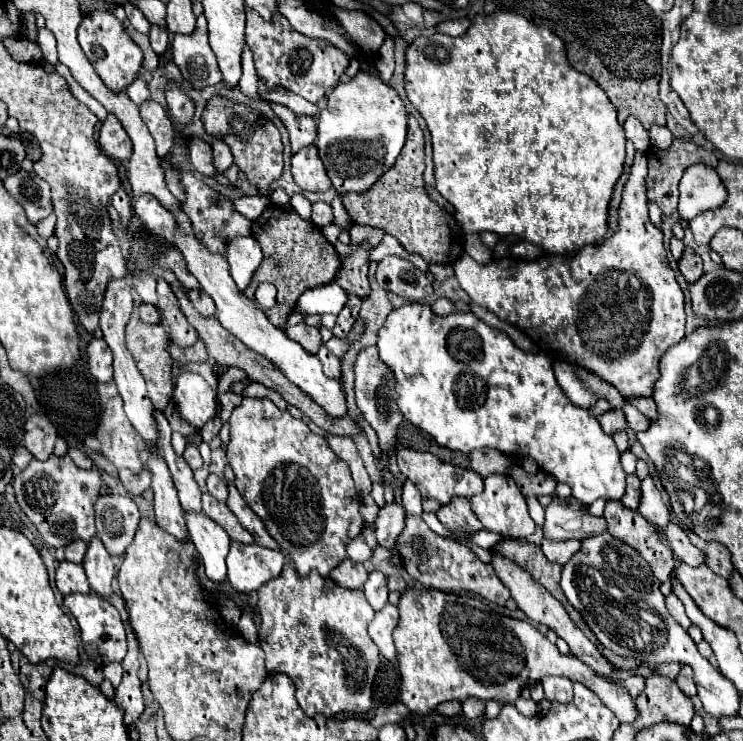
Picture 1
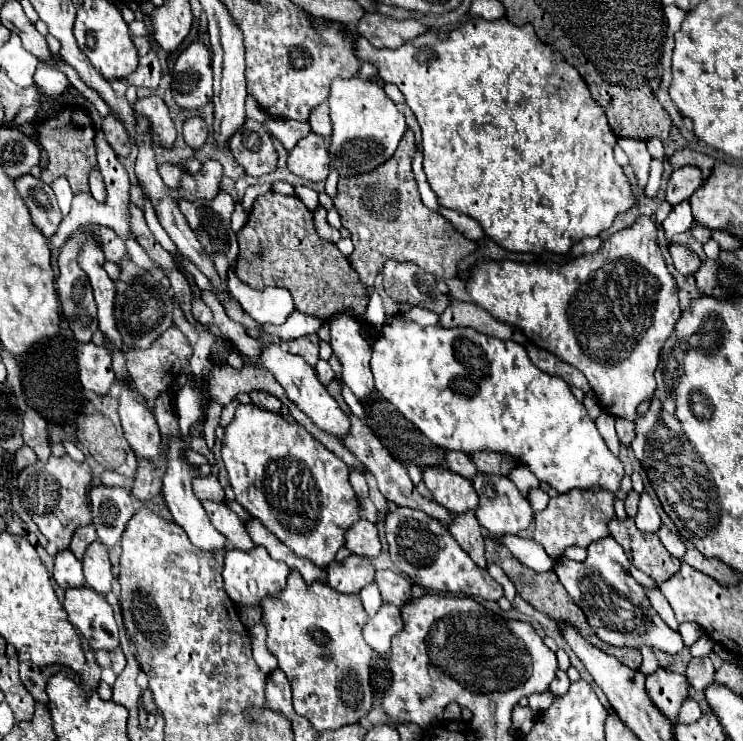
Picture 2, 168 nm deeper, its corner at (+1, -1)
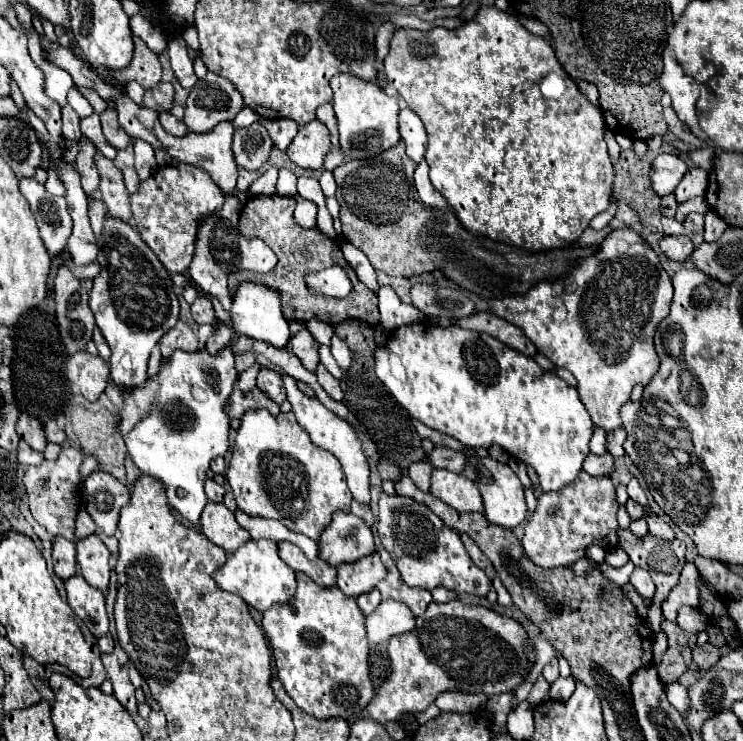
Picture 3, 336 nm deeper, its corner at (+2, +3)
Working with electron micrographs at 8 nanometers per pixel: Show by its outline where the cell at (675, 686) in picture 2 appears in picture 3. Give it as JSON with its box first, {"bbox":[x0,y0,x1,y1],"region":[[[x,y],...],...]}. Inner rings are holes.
{"bbox":[653,631,667,663],"region":[[[659,631],[657,637],[655,637],[655,643],[653,643],[653,663],[659,663],[661,655],[665,651],[667,651],[667,637],[665,637],[663,631]]]}

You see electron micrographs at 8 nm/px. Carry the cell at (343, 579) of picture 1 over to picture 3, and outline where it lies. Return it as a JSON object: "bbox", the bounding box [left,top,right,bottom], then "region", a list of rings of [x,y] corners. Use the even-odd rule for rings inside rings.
{"bbox":[337,553,387,597],"region":[[[373,553],[357,563],[343,563],[337,569],[337,587],[351,597],[359,597],[367,591],[373,591],[381,579],[385,579],[387,571],[379,559],[379,553]]]}

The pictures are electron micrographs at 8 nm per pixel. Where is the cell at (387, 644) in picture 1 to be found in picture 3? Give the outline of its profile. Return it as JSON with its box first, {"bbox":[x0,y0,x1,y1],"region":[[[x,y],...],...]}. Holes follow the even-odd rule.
{"bbox":[365,601,415,643],"region":[[[381,601],[377,611],[365,619],[367,639],[371,643],[383,643],[397,633],[407,633],[415,627],[415,617],[405,607],[405,603],[397,601]]]}

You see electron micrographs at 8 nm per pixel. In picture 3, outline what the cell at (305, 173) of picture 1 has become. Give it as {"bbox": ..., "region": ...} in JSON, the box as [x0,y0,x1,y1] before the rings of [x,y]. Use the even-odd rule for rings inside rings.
{"bbox":[287,119,331,171],"region":[[[315,119],[299,127],[295,139],[287,149],[287,155],[295,165],[315,171],[323,167],[323,157],[329,153],[329,149],[331,149],[329,131],[321,121]]]}

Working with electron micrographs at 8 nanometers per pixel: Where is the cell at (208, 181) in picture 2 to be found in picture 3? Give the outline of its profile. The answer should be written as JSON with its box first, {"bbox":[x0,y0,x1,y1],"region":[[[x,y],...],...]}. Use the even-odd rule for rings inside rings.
{"bbox":[131,163,223,273],"region":[[[183,163],[165,165],[141,181],[137,193],[131,195],[133,225],[141,233],[141,239],[153,249],[159,261],[169,273],[185,273],[195,255],[197,223],[223,207],[223,195],[205,171]]]}

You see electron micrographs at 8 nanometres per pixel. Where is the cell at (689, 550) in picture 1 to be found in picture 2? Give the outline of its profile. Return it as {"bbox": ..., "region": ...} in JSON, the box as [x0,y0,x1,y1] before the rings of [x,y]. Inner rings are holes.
{"bbox":[658,525,686,559],"region":[[[662,525],[662,527],[660,527],[658,537],[660,537],[662,545],[670,551],[670,555],[674,555],[676,559],[682,559],[682,557],[684,557],[684,553],[686,553],[686,545],[680,541],[680,537],[678,537],[678,535],[674,535],[672,531],[668,531],[668,527],[666,527],[666,525]]]}

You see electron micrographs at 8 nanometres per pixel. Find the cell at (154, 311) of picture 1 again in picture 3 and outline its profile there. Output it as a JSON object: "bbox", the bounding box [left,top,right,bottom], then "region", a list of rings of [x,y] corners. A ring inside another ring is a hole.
{"bbox":[89,215,179,387],"region":[[[107,215],[103,235],[97,239],[101,273],[93,279],[89,305],[97,327],[111,347],[111,377],[117,387],[135,387],[147,379],[151,349],[179,319],[179,301],[169,273],[155,253],[141,239],[137,229],[117,217]]]}

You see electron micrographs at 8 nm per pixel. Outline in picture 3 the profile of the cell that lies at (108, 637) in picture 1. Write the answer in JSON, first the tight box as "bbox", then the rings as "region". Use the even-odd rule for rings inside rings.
{"bbox":[65,575,109,637],"region":[[[73,575],[65,581],[67,589],[67,601],[75,615],[83,619],[83,623],[89,627],[89,631],[97,637],[105,635],[109,631],[109,619],[105,611],[105,597],[101,591],[91,587],[83,575]]]}

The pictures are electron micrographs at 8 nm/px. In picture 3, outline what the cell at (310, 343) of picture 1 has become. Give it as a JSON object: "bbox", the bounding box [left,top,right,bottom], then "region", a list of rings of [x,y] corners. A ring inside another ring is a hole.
{"bbox":[289,329,319,371],"region":[[[301,329],[289,341],[289,351],[293,351],[307,371],[315,371],[319,365],[319,343],[307,329]]]}

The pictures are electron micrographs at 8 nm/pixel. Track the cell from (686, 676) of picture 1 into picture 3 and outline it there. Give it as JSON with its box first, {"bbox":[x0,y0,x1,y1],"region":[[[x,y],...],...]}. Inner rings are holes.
{"bbox":[693,643,721,669],"region":[[[711,643],[695,645],[695,649],[693,649],[693,661],[695,661],[697,665],[701,665],[703,669],[711,667],[713,663],[717,663],[719,657],[721,657],[721,651],[719,651],[715,645],[711,645]]]}

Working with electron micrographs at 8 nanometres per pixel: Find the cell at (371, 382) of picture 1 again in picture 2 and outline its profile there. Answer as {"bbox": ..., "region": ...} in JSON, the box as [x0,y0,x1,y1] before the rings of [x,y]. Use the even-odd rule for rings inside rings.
{"bbox":[328,313,376,401],"region":[[[348,313],[332,315],[332,317],[328,319],[328,325],[330,325],[330,335],[332,335],[332,339],[330,339],[332,351],[334,351],[334,355],[342,361],[342,367],[344,367],[344,383],[352,389],[352,393],[358,397],[358,401],[370,399],[370,397],[376,393],[374,379],[372,379],[372,373],[370,373],[372,345],[364,339],[364,335],[362,335],[362,325],[358,323],[358,319],[354,319],[354,317],[348,315]]]}

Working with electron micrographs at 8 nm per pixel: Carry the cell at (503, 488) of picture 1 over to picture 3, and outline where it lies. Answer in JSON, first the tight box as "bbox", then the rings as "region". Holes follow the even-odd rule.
{"bbox":[463,455,527,527],"region":[[[485,455],[485,457],[469,457],[465,463],[465,471],[463,471],[471,481],[477,483],[481,495],[483,495],[483,503],[485,503],[485,515],[491,523],[497,523],[501,527],[517,527],[521,521],[525,521],[527,517],[527,505],[525,505],[525,495],[523,495],[523,485],[519,481],[519,477],[511,471],[509,465],[503,465],[499,461],[495,461],[493,457]]]}

